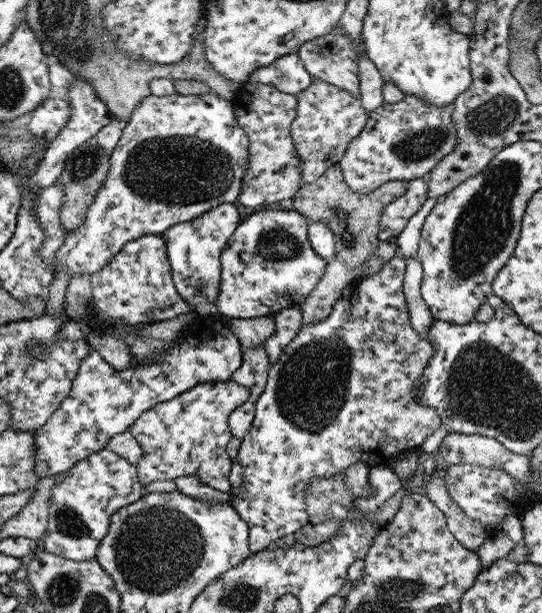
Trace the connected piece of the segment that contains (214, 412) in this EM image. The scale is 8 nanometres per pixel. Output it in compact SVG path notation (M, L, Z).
M232 380L204 382L197 384L188 392L180 393L176 399L160 402L156 407L148 409L136 422L132 423L129 431L142 447L142 458L135 464L140 478L140 484L154 481L174 481L180 476L196 476L200 482L208 484L219 491L229 491L231 458L228 456L227 444L232 433L229 428L230 413L243 406L250 396L250 389Z

